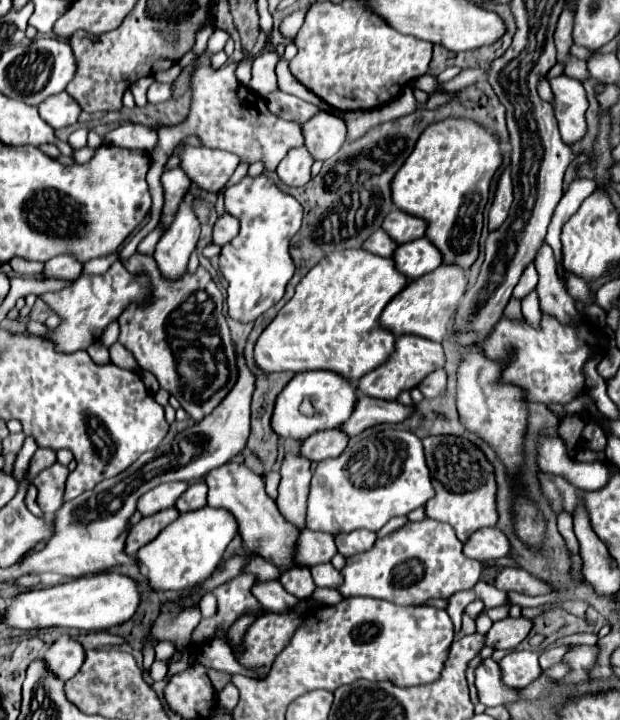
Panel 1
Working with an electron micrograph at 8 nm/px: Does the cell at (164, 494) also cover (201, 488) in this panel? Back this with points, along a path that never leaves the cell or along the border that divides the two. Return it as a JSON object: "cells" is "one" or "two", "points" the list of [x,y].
{"cells":"two","points":[[175,506],[177,499],[179,499],[179,497],[188,489],[189,483]]}

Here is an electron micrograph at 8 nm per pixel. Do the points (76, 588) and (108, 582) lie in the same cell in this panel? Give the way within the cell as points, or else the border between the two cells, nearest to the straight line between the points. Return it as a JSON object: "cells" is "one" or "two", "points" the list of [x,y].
{"cells":"one","points":[[90,597]]}

